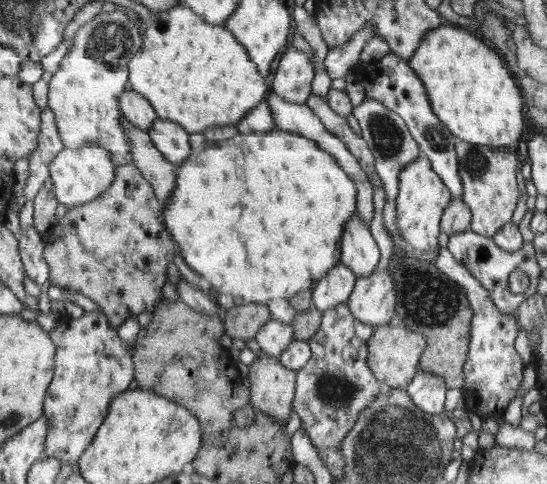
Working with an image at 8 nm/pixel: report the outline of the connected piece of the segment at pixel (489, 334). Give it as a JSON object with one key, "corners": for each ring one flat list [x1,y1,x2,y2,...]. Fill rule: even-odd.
{"corners":[[439,247,435,265,453,281,463,286,473,307,472,339,470,343,469,359,465,362,465,395,467,408,481,419,485,417,501,417,503,409,515,395,521,383,521,359,513,349,513,339,517,335,519,325,515,315,501,313,489,298,488,290,481,285,465,265,459,263,453,252,446,247]]}

